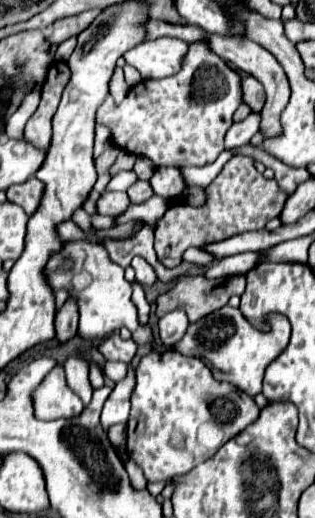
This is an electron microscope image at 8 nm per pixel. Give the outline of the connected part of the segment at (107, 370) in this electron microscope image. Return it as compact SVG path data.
M108 361L104 365L104 375L114 379L114 382L118 382L126 377L128 370L128 364L125 362Z

